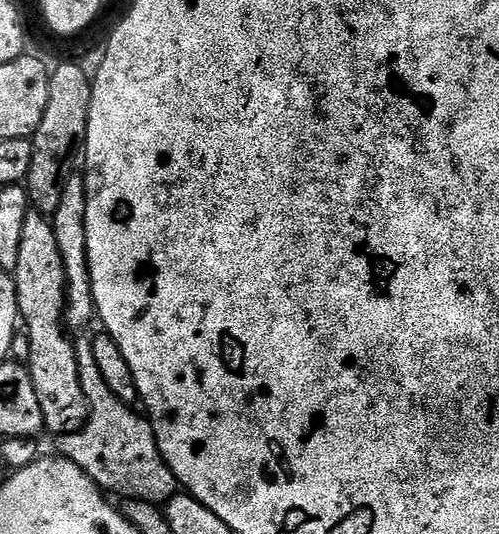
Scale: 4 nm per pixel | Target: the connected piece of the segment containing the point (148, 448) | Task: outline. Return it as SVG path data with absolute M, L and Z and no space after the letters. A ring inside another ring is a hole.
M90 340L75 341L77 367L81 377L81 391L85 393L89 415L87 424L78 433L66 434L59 445L58 452L68 457L93 483L108 494L116 493L119 499L132 497L138 501L148 501L150 505L162 506L176 496L177 482L173 471L165 463L153 435L153 427L146 416L139 417L132 406L124 404L109 391L109 385L97 368L93 359Z

